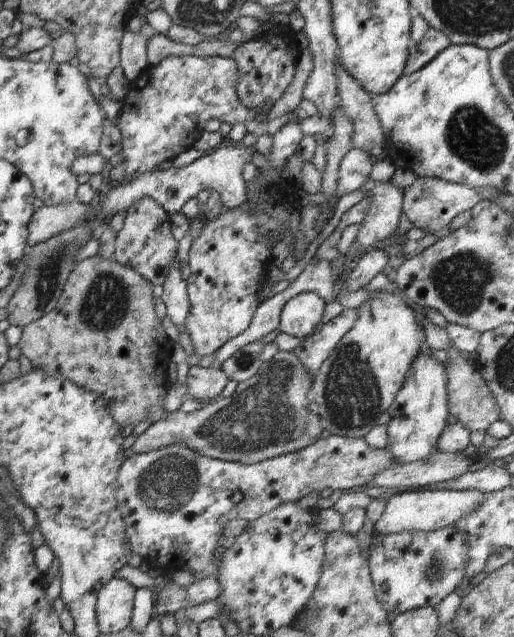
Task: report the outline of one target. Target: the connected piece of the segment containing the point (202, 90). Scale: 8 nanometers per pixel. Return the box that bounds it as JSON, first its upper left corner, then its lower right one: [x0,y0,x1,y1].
[106,55,258,183]

